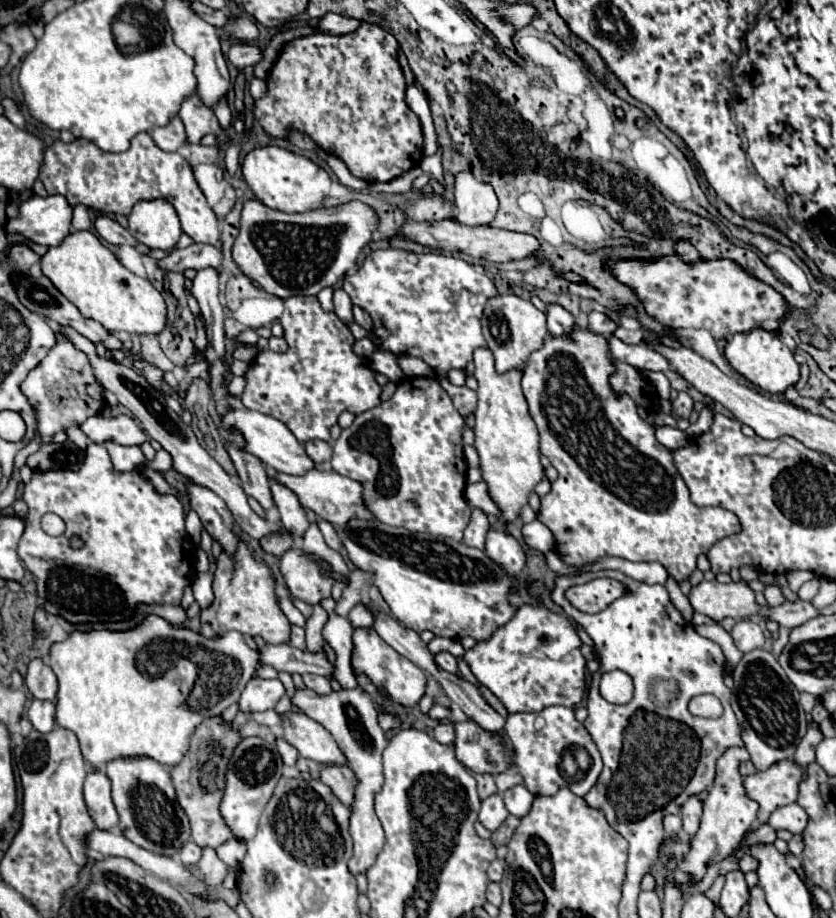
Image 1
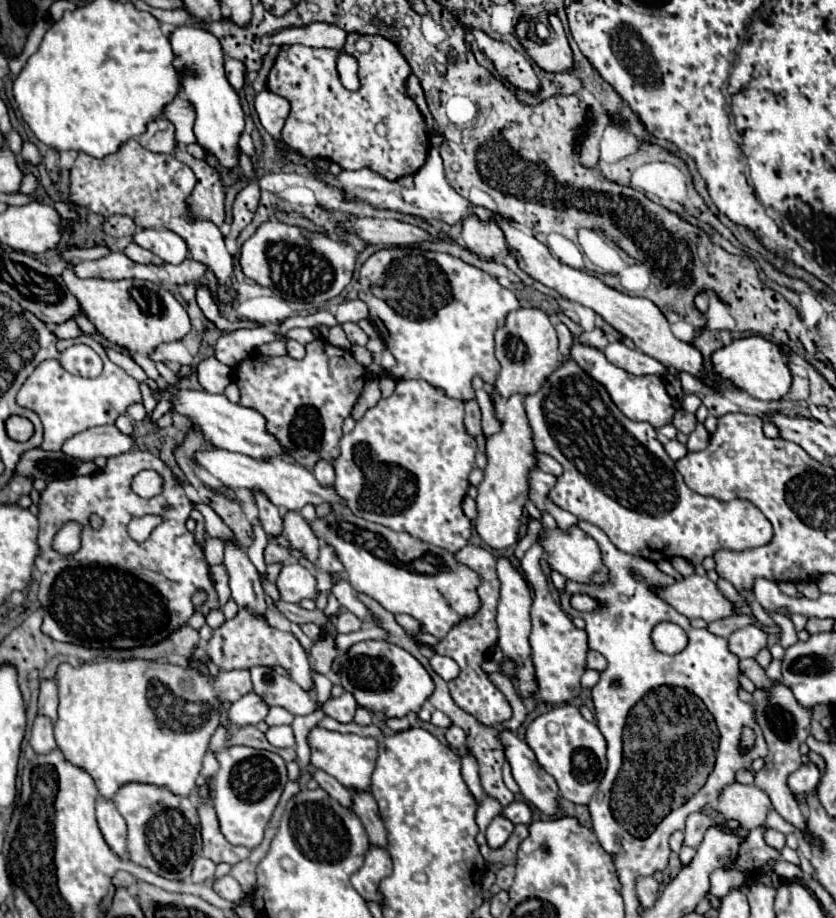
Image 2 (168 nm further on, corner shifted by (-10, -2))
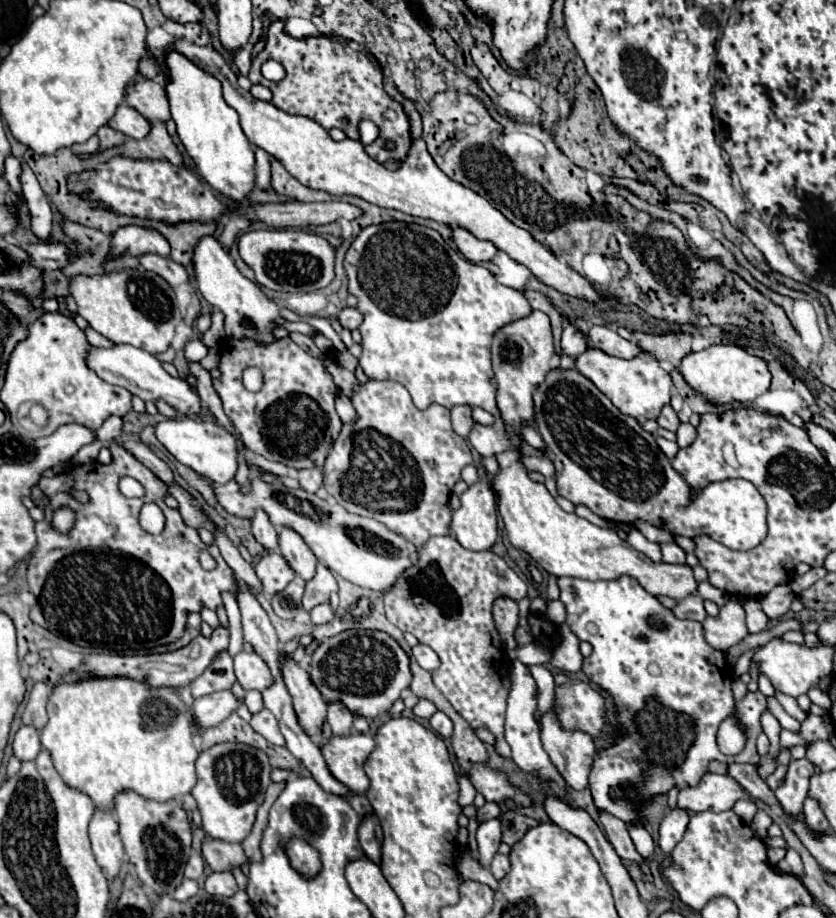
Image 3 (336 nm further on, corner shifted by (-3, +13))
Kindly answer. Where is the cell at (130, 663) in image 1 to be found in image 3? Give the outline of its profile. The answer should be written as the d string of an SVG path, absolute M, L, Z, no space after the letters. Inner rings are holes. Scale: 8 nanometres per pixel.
M124 675L92 677L80 681L56 683L48 699L48 723L40 731L40 743L52 753L52 761L64 783L92 797L100 809L112 809L114 795L120 789L136 789L142 797L156 801L182 799L196 783L194 763L198 749L192 739L192 713L174 687L152 687L144 679Z

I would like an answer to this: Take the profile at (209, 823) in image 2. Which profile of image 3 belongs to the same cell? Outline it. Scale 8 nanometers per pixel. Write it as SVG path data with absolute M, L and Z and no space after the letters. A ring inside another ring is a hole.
M206 837L202 843L202 857L214 871L230 871L232 865L242 865L246 861L240 843L228 843L210 837Z

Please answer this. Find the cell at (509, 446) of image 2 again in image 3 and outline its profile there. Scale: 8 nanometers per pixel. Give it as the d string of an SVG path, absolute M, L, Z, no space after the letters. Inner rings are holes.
M488 481L470 485L460 495L460 509L452 515L452 533L466 549L490 549L498 539L496 493Z

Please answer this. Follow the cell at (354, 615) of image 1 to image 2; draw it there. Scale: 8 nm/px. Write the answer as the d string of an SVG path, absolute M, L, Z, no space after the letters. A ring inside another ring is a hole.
M341 612L337 616L337 622L335 622L335 630L339 634L349 634L349 632L357 632L361 628L361 620L351 614L351 612Z

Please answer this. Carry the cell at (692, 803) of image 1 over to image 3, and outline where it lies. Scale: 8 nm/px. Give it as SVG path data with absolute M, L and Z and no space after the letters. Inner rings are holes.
M672 809L666 813L666 817L662 819L662 825L660 825L660 849L670 855L672 849L678 845L680 837L684 835L684 829L688 827L688 821L690 821L690 815L688 811L684 809Z

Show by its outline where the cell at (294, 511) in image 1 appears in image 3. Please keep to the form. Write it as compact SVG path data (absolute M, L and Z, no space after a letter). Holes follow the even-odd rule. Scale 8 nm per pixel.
M282 527L278 531L278 543L280 543L282 555L288 559L288 563L296 571L296 575L302 577L304 581L308 581L316 571L316 555L304 543L302 535L290 527Z

